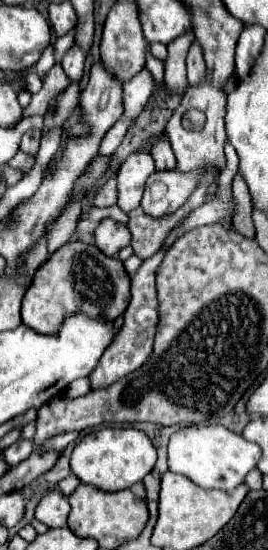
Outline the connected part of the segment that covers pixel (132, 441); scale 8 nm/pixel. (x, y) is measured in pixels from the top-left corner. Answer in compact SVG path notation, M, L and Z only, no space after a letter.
M104 427L100 431L88 433L72 451L70 467L72 473L88 485L102 491L122 491L138 483L156 465L156 449L150 437L134 427Z

